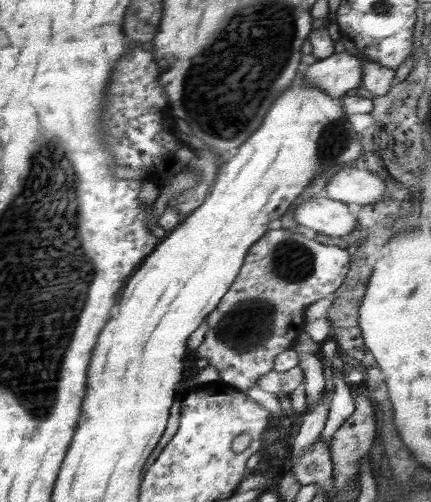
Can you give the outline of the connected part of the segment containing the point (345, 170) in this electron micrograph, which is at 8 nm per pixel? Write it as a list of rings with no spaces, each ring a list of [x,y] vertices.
[[[344,166],[330,176],[322,194],[349,204],[370,205],[376,203],[388,191],[386,185],[372,171]]]

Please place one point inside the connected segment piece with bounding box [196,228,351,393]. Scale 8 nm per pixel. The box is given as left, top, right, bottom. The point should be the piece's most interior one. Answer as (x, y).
(262, 314)

